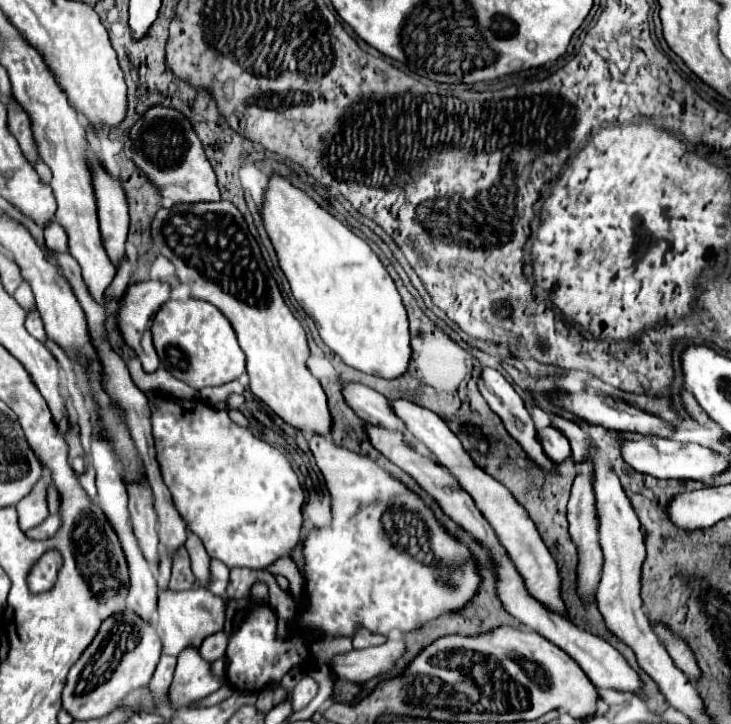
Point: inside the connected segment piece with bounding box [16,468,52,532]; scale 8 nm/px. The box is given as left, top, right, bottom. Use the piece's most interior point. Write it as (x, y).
(32, 510)

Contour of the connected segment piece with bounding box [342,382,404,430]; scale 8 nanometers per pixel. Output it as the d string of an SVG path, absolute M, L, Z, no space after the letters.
M342 382L342 396L356 416L368 418L370 422L380 422L382 426L396 426L396 430L404 430L404 426L400 426L400 418L388 410L388 400L380 392L358 382Z

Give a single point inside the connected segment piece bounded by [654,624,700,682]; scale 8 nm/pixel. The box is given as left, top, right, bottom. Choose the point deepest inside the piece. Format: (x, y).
(677, 648)

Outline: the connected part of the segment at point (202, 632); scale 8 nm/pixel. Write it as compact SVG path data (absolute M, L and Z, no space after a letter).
M158 588L158 606L156 606L156 632L164 642L164 654L178 656L180 650L188 646L200 646L202 640L224 628L226 622L226 600L204 590L172 590Z

